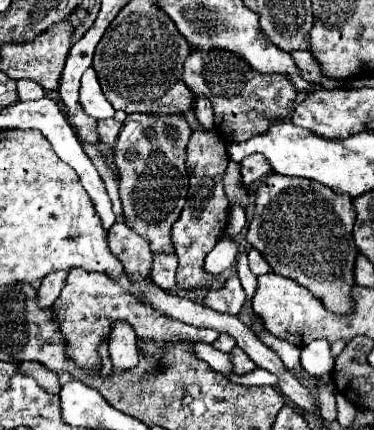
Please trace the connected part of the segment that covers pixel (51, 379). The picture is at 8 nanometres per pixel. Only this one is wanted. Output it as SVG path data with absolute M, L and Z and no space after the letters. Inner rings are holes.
M23 361L23 363L19 363L19 371L21 371L21 373L27 373L29 377L35 377L37 385L39 385L41 389L47 389L47 393L55 393L55 395L57 395L57 393L61 391L61 385L59 385L59 381L57 381L57 375L51 373L47 367L39 365L39 363Z

